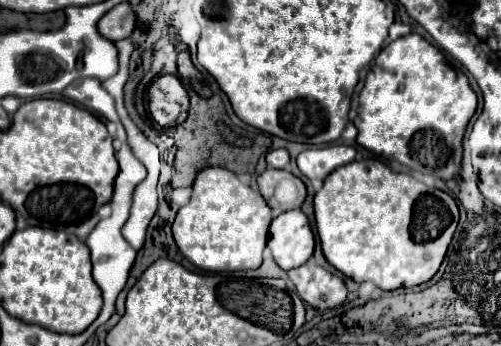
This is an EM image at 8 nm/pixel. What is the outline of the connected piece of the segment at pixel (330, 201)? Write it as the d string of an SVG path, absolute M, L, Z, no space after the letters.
M379 159L347 163L325 179L325 185L315 195L315 225L321 239L325 259L345 277L357 283L373 281L379 289L393 291L397 287L415 287L429 281L451 243L459 221L459 209L453 197L443 191L433 191L409 173L395 173Z

